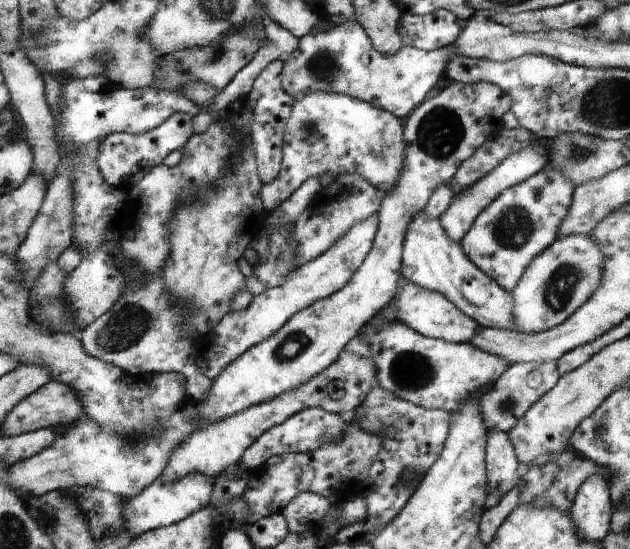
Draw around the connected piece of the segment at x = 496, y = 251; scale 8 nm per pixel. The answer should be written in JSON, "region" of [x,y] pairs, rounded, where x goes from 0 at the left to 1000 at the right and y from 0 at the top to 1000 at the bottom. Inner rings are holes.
{"region":[[[870,302],[851,319],[827,330],[827,335],[816,337],[803,344],[783,370],[778,370],[751,403],[748,417],[741,421],[735,437],[730,439],[737,461],[748,470],[751,483],[767,492],[783,512],[787,512],[805,530],[813,534],[824,515],[827,503],[838,490],[838,483],[865,459],[884,435],[887,435],[887,410],[900,395],[900,388],[908,372],[911,353],[910,330],[903,322],[890,319],[887,308]]]}

